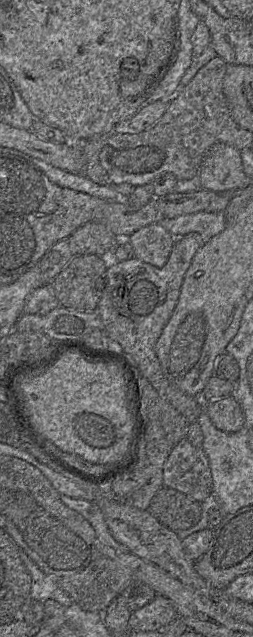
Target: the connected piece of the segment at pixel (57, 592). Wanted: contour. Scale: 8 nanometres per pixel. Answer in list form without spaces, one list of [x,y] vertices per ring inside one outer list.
[[[21,548],[18,554],[31,576],[30,598],[40,602],[52,599],[65,608],[73,603],[71,597],[50,576],[40,570]]]

